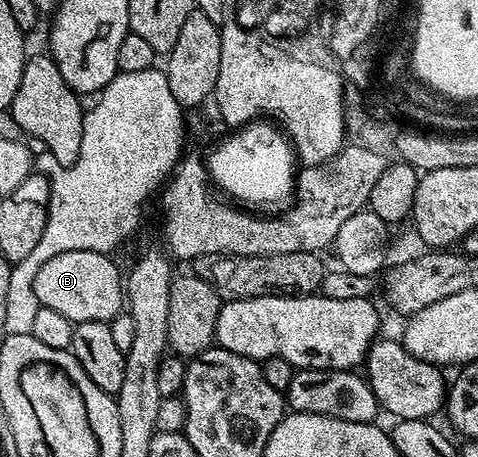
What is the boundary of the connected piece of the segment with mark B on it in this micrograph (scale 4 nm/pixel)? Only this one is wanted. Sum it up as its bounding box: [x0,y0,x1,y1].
[34,251,126,324]

